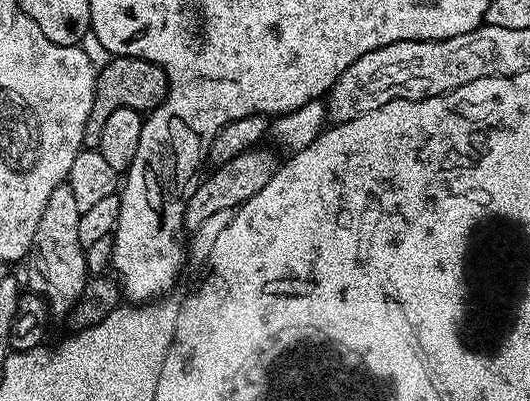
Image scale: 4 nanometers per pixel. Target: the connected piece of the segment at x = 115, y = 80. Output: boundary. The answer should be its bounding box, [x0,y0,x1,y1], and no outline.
[83,56,167,149]

